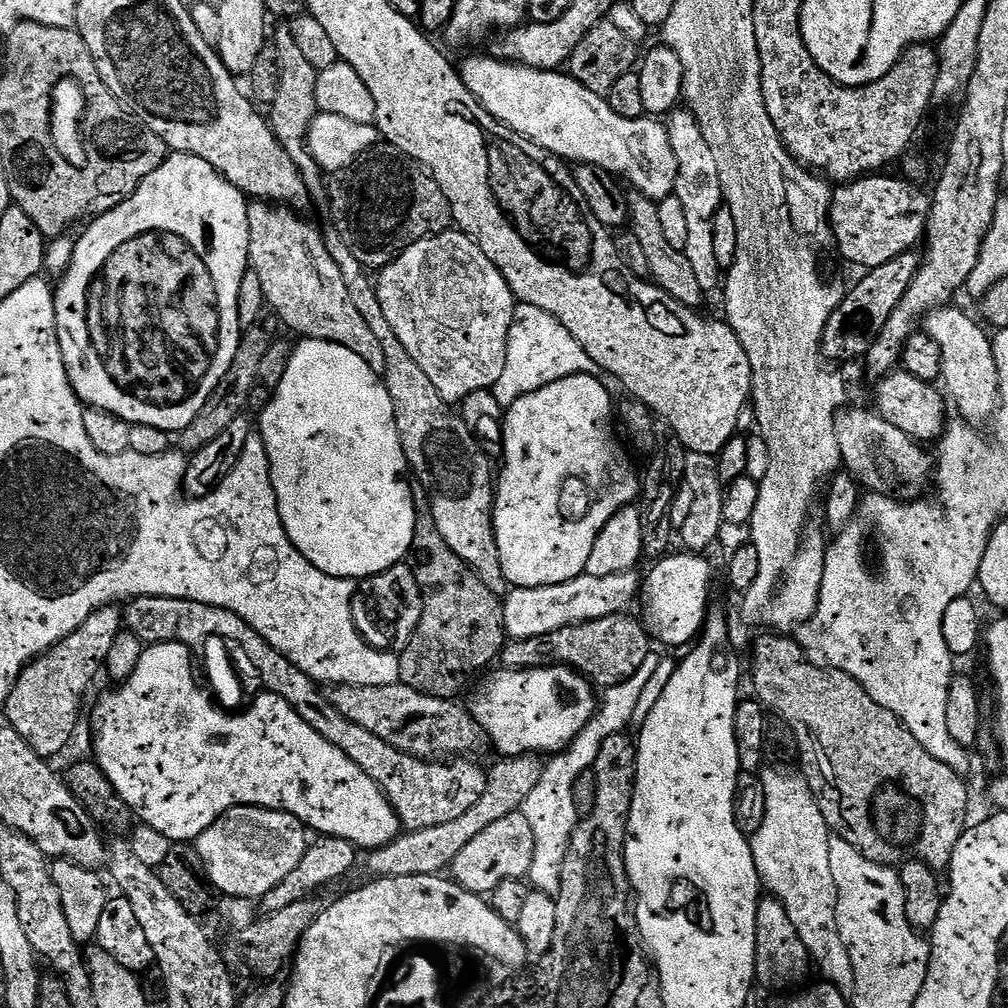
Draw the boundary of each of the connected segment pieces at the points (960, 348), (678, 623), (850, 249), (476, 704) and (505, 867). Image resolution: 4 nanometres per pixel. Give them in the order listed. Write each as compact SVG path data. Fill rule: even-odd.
M956 307L937 308L929 312L922 328L930 338L934 338L934 342L938 342L938 346L942 346L942 384L951 403L954 408L956 403L957 410L965 416L961 417L969 425L980 426L983 420L991 421L997 415L1000 407L1000 375L990 336Z
M680 550L677 556L665 555L652 564L648 576L642 580L642 604L644 600L644 616L642 623L648 635L657 645L665 644L668 648L680 648L683 644L691 645L701 635L704 621L708 618L712 600L712 564L704 554L693 554L687 550Z
M869 174L841 183L832 194L831 235L834 240L836 236L841 254L861 270L885 266L903 252L913 251L928 231L932 196L924 193L919 183L884 175L888 174Z
M510 668L500 670L476 693L471 693L470 711L481 733L492 739L501 757L559 754L596 715L598 696L592 691L588 677L581 676L574 668Z
M519 811L506 814L506 818L482 830L482 834L478 834L478 838L474 838L458 858L454 858L450 876L468 892L491 894L502 882L524 880L533 862L534 830L530 830L530 822L523 811Z

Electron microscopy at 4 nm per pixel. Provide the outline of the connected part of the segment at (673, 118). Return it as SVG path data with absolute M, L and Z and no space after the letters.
M677 110L667 117L668 142L672 145L672 153L676 155L678 175L675 195L686 209L686 228L688 238L683 252L690 258L690 266L694 266L694 274L703 286L705 293L719 289L722 284L722 269L714 254L714 220L725 203L722 178L718 172L718 158L706 142L700 129L700 122L691 110Z

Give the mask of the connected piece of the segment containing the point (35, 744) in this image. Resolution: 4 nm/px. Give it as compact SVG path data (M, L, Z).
M119 607L97 608L90 618L86 618L86 622L82 622L82 626L78 626L78 630L74 630L74 634L60 640L50 651L30 661L22 670L2 711L8 715L8 721L14 730L18 730L18 734L22 734L34 754L53 758L67 750L80 724L84 695L92 679L105 671L104 663L114 646L114 638L118 638L123 628L124 613Z

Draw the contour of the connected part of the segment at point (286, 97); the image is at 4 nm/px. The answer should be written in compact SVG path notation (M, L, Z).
M284 26L276 32L274 45L278 52L278 62L281 63L281 82L278 89L278 98L270 106L270 123L272 133L278 138L282 150L290 154L290 162L298 166L302 174L302 182L306 186L309 197L320 204L329 203L330 188L324 185L326 173L318 166L318 162L310 154L308 149L308 131L318 115L318 98L316 97L316 87L318 86L318 70L310 66L310 61L298 50L294 42L294 34L291 27Z

